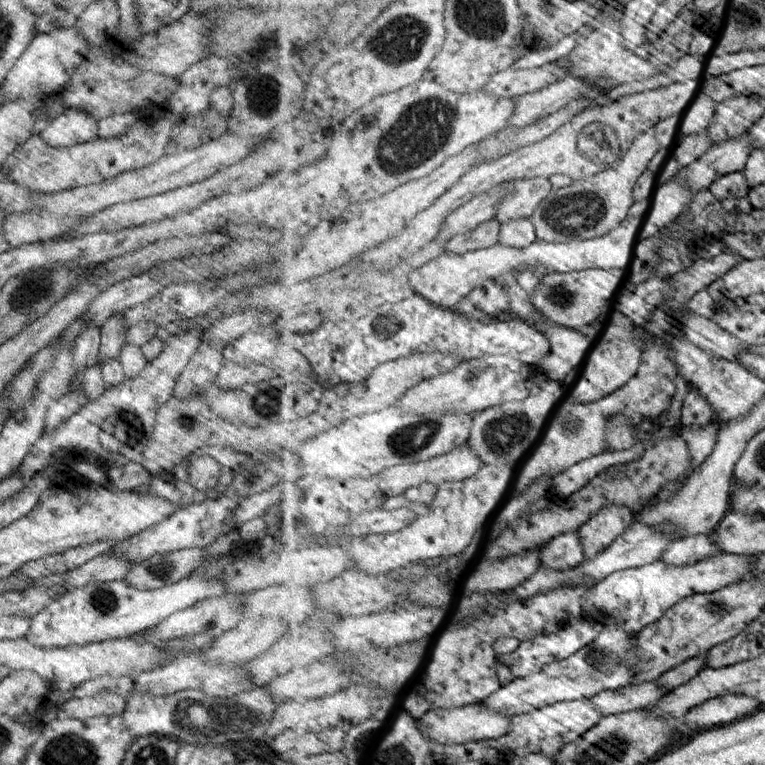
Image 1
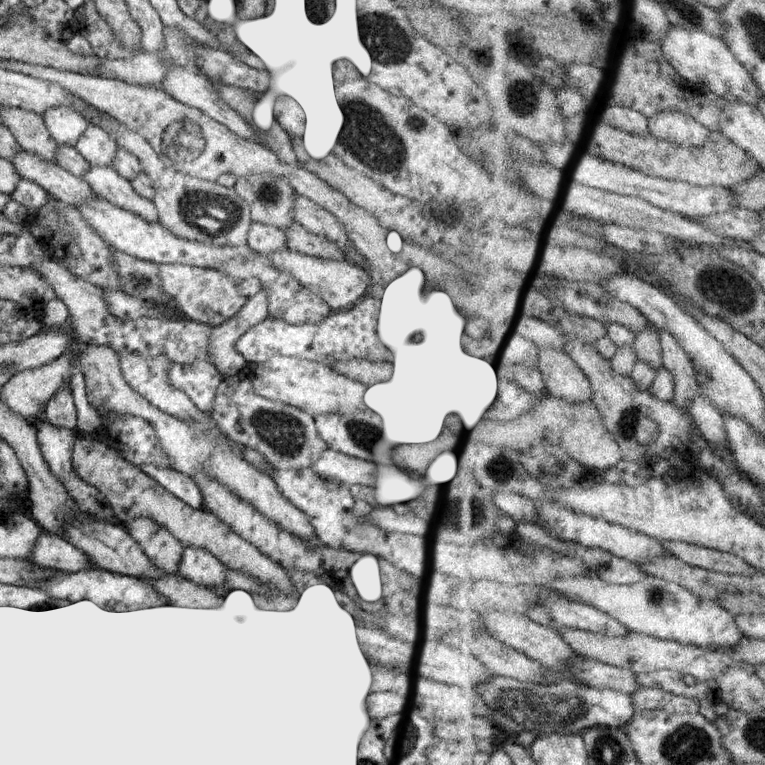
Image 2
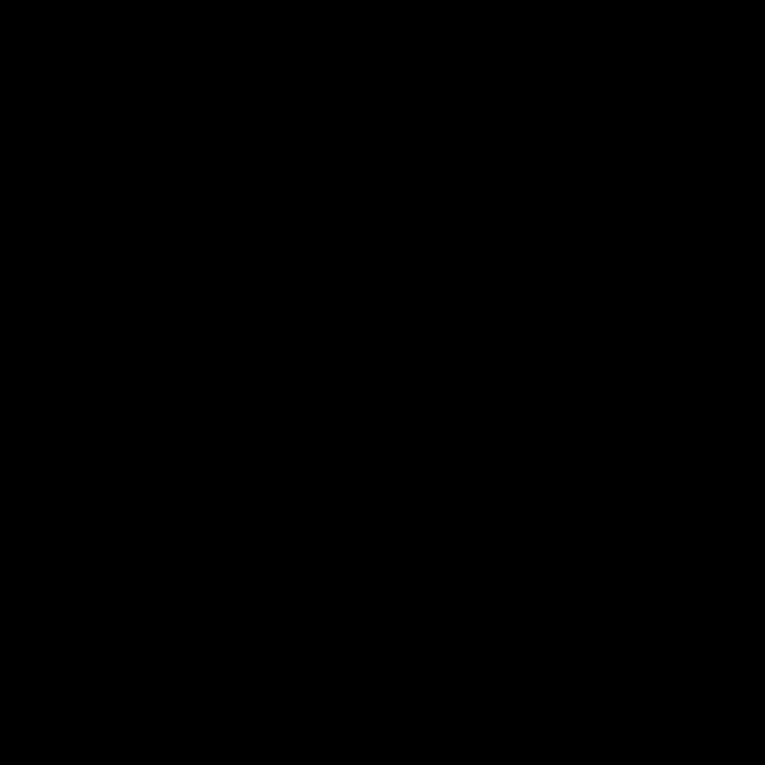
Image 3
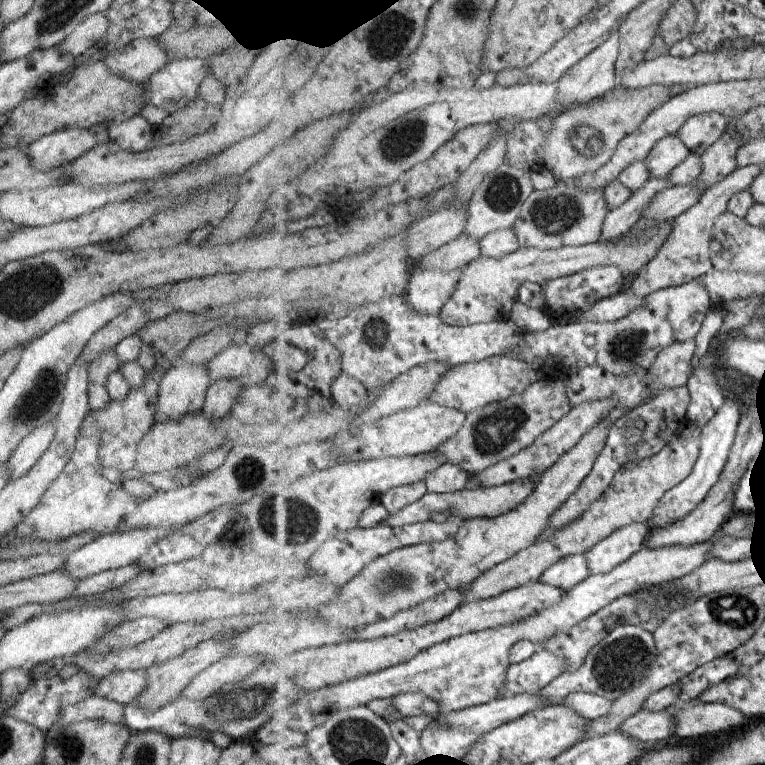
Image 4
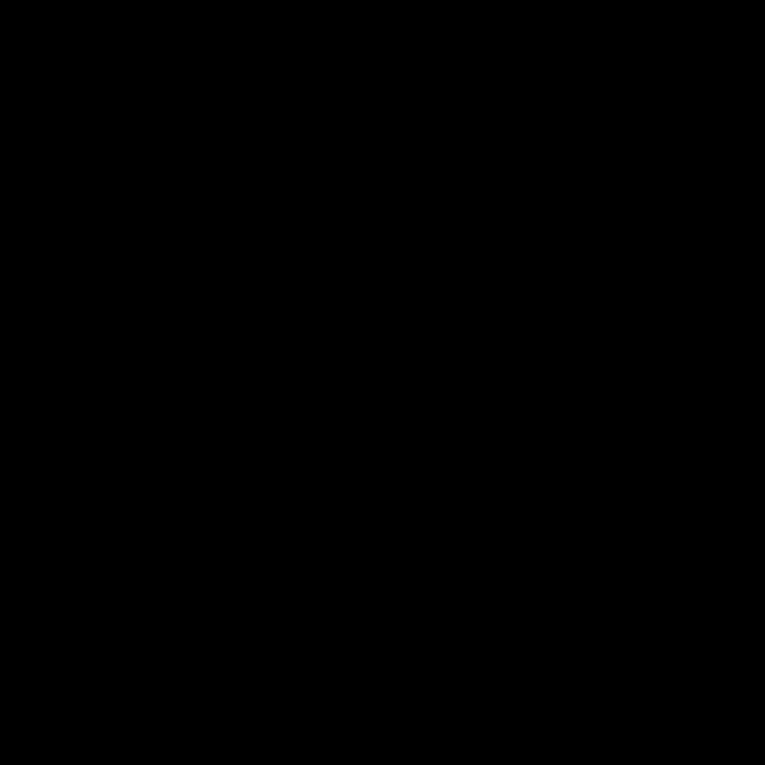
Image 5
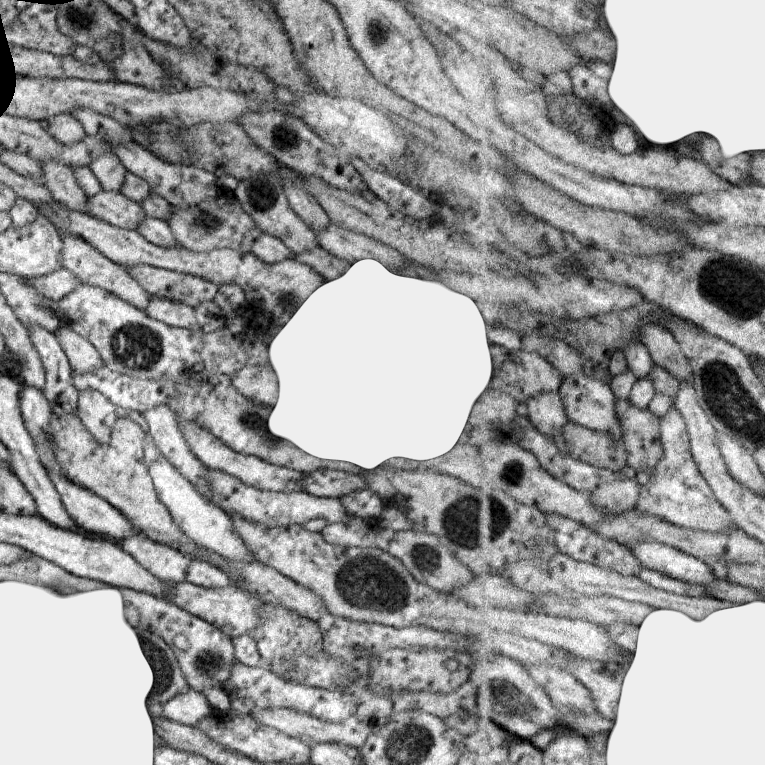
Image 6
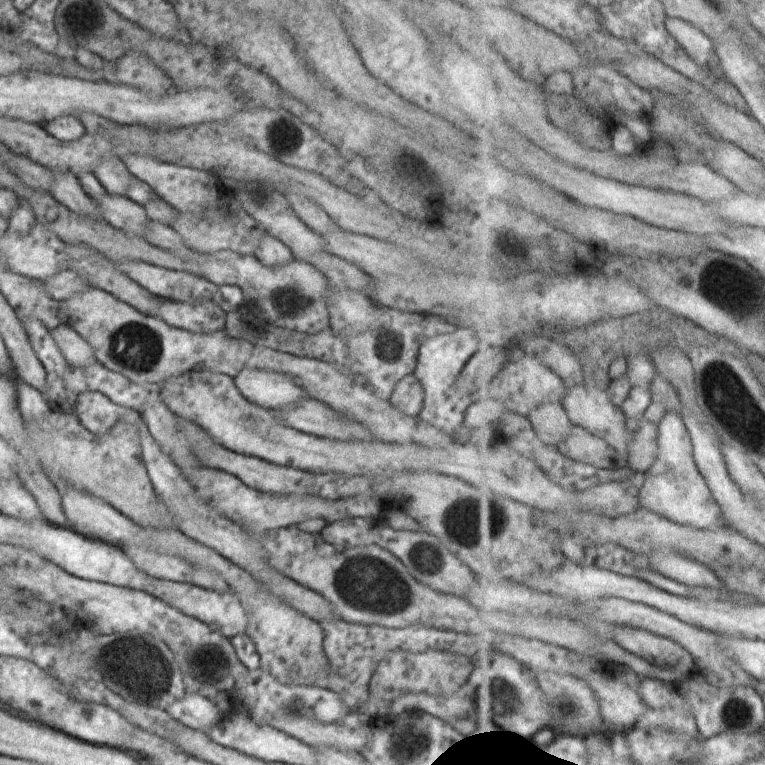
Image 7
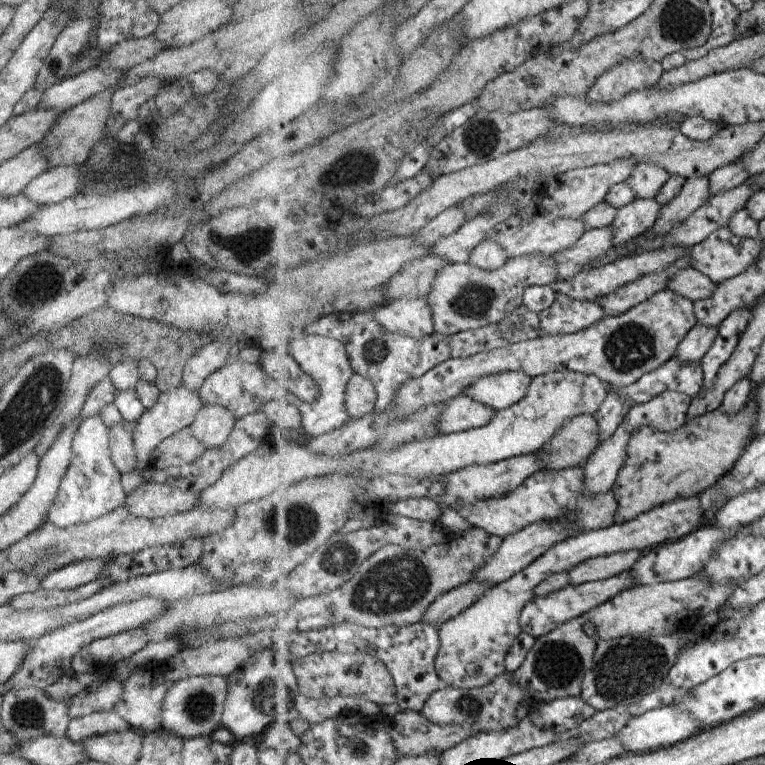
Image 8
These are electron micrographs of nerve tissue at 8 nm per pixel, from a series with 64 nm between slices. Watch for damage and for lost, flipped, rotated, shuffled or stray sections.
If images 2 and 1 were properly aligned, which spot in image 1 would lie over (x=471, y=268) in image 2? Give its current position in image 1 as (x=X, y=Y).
(x=312, y=268)

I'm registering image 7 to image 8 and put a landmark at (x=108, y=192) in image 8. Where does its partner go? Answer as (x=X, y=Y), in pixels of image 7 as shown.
(x=656, y=192)

